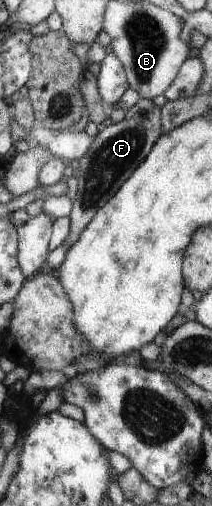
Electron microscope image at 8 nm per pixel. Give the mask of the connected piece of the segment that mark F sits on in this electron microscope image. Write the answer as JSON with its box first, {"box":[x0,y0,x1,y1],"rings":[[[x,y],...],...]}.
{"box":[48,98,160,269],"rings":[[[139,98],[137,103],[124,111],[121,121],[104,127],[96,134],[96,141],[82,157],[81,166],[75,172],[77,185],[75,199],[71,203],[68,215],[70,223],[68,235],[59,246],[48,253],[49,269],[55,269],[63,261],[67,249],[75,243],[97,209],[117,191],[121,183],[139,165],[160,134],[160,108],[147,98]]]}

